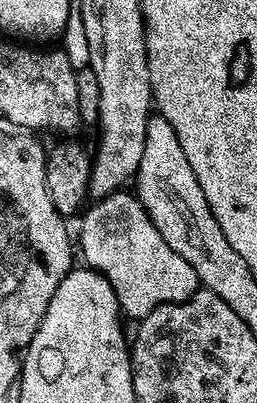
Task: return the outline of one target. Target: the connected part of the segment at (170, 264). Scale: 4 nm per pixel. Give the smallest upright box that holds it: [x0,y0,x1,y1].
[78,192,202,320]

